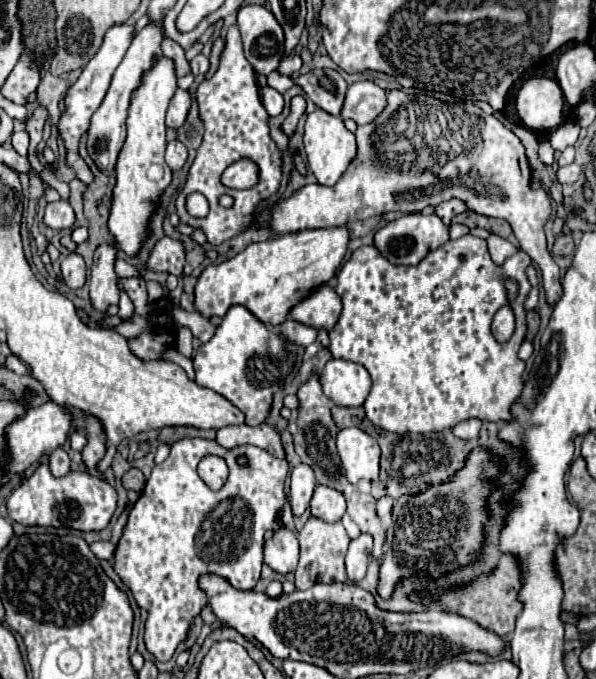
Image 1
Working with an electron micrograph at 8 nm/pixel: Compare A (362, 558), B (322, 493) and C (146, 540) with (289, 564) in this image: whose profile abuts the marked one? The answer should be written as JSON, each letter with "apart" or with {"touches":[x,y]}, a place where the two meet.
{"A":"apart","B":"apart","C":{"touches":[262,551]}}

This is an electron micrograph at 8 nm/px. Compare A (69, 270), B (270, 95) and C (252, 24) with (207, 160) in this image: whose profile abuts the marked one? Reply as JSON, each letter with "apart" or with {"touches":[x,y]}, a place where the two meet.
{"A":"apart","B":{"touches":[262,103]},"C":{"touches":[243,50]}}

